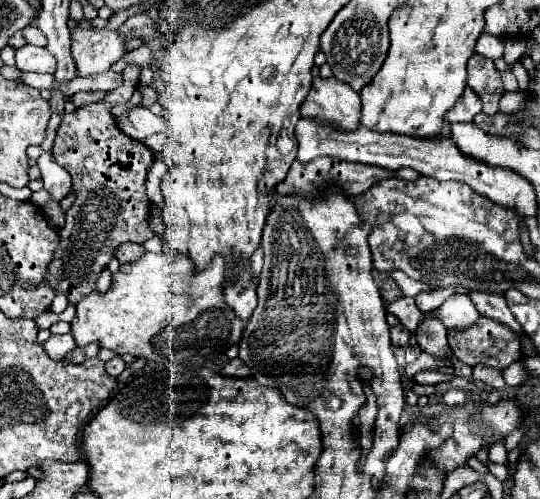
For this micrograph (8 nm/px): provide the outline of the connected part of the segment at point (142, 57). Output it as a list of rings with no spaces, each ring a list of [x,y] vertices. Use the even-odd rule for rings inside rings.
[[[140,46],[140,48],[136,48],[136,50],[132,50],[132,52],[128,52],[122,60],[118,60],[116,64],[112,64],[112,70],[114,72],[122,72],[128,64],[136,64],[136,66],[150,66],[154,62],[154,54],[152,54],[152,50],[148,48],[148,46]]]

